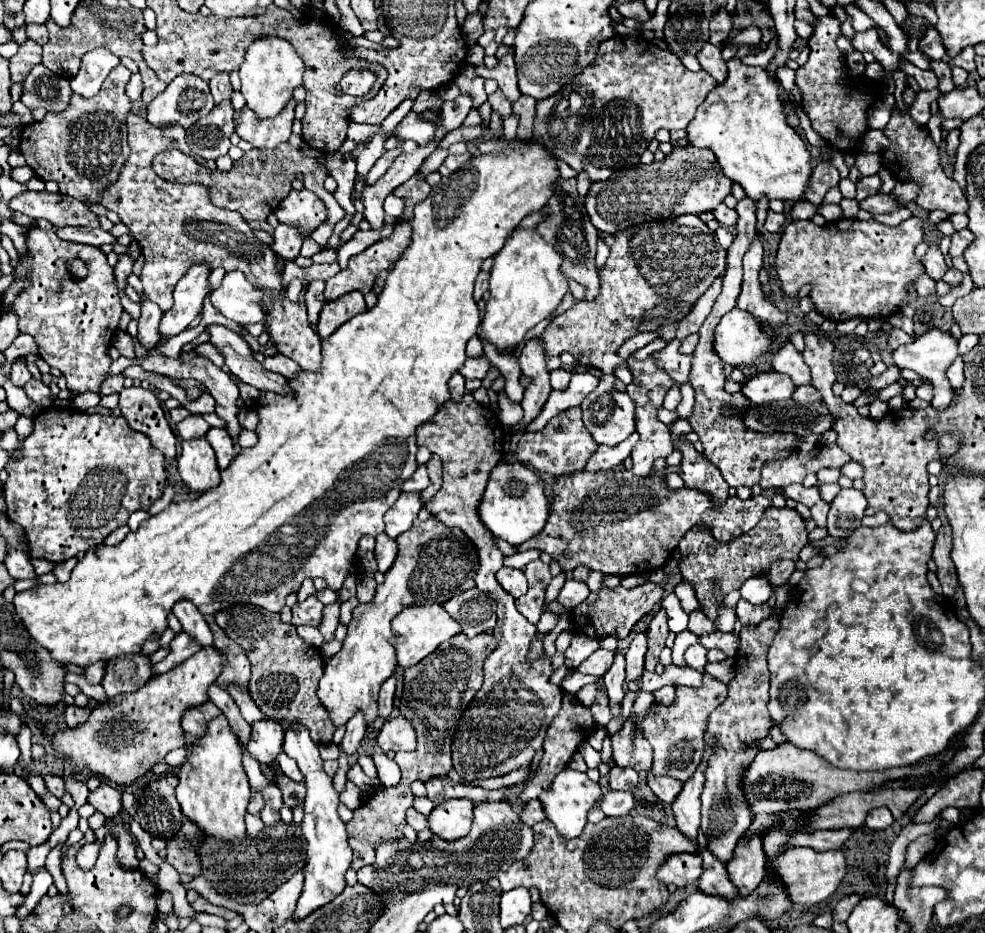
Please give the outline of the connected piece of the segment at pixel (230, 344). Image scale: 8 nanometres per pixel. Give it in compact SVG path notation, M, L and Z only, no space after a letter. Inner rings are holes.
M210 324L206 326L206 330L210 334L210 344L214 344L218 348L218 352L224 356L226 360L226 368L236 374L242 382L258 388L258 390L266 390L266 392L278 392L278 394L294 394L294 390L288 384L288 378L264 370L264 366L260 362L254 360L254 354L250 350L250 346L246 344L244 338L240 338L236 332L218 326L218 324Z

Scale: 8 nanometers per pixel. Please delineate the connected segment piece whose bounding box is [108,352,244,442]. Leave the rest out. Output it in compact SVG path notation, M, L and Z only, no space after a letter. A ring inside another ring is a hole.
M152 352L150 358L146 358L144 362L140 362L138 358L136 358L136 360L129 360L120 356L118 359L112 361L108 376L122 373L132 364L140 364L140 366L146 368L146 370L160 372L160 374L164 374L164 376L172 376L172 378L196 378L196 380L200 380L200 382L208 388L208 392L214 396L214 400L216 400L216 414L226 422L226 430L228 430L228 434L234 438L234 442L238 440L240 432L244 430L242 424L238 422L238 406L236 406L236 400L238 400L238 386L230 380L230 376L228 376L222 368L218 368L218 366L214 366L210 360L204 360L204 358L198 358L198 356L196 356L192 362L188 362L188 364L180 364L178 360L170 360L170 358L164 358L164 356L158 356L158 354Z

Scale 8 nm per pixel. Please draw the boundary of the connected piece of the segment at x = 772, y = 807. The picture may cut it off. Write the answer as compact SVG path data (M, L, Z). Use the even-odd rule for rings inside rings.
M784 742L772 750L764 750L764 752L756 754L756 758L746 766L742 790L744 790L750 814L752 814L752 818L756 818L762 812L774 814L774 812L792 810L792 808L800 808L800 810L816 808L844 792L870 790L874 786L882 786L888 780L898 780L902 776L926 774L932 770L936 772L938 766L940 764L936 758L924 758L916 766L906 766L906 768L892 768L892 770L884 770L884 772L852 772L852 770L834 768L826 760L816 756L814 752L808 752L794 744Z

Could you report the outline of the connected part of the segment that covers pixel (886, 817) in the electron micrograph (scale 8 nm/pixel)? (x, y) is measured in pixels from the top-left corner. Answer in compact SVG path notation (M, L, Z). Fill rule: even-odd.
M874 808L868 812L866 816L866 826L872 828L872 830L884 830L892 824L892 814L888 808Z

